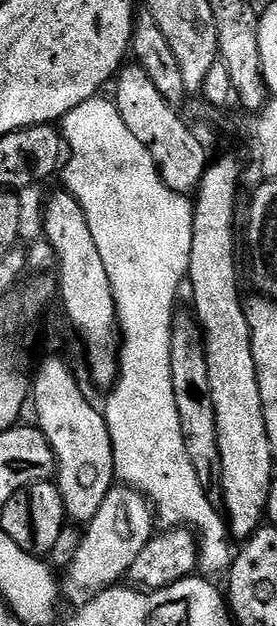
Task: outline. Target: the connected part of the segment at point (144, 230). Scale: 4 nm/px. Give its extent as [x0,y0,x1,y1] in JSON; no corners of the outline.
[62,98,234,573]

